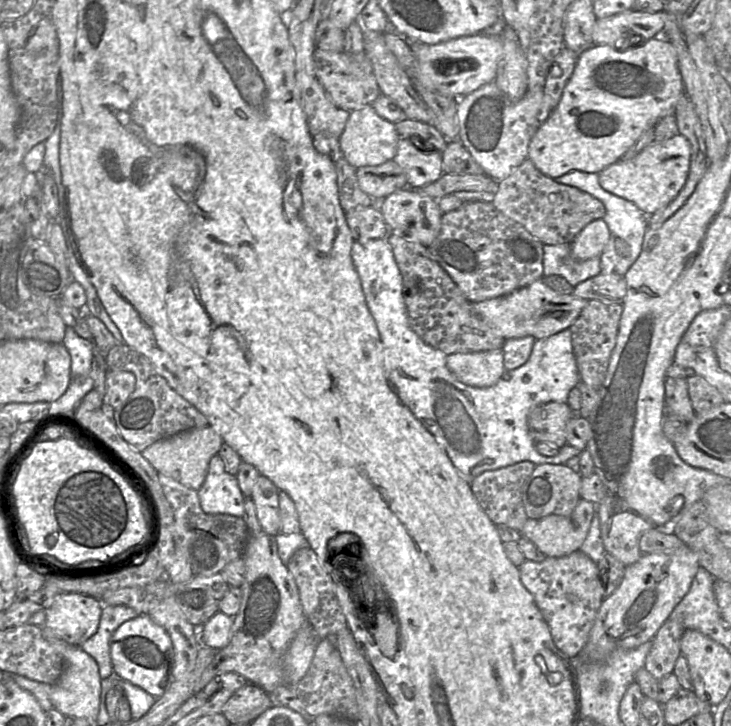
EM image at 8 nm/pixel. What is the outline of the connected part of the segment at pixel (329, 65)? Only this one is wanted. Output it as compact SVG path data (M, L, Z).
M316 48L313 60L317 78L337 107L351 112L366 105L371 105L381 94L368 57L367 61L358 63L347 51L332 52Z

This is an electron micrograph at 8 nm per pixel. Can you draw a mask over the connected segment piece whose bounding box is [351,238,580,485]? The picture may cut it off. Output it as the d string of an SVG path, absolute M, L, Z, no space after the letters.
M387 238L365 242L354 241L351 256L367 307L380 334L384 351L384 368L391 385L401 401L445 450L453 466L469 485L475 477L485 471L496 470L522 461L530 461L535 465L558 465L565 464L570 458L579 456L580 450L568 444L559 448L559 453L552 457L537 452L535 441L530 436L527 427L527 416L534 408L533 399L536 397L534 389L528 387L533 381L530 373L522 375L518 381L515 381L515 377L507 381L501 378L495 385L486 388L465 385L457 380L448 369L447 355L425 343L412 330L403 296L402 276Z

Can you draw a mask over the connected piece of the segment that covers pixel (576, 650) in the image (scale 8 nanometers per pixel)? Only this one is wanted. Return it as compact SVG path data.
M579 550L563 557L546 557L542 562L525 559L518 569L521 583L532 594L550 628L554 645L570 659L577 659L589 638L597 612L604 599L597 563Z

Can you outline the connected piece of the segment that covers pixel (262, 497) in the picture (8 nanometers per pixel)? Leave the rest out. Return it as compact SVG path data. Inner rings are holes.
M259 475L250 496L256 507L257 517L262 530L276 536L280 530L279 489L267 477Z

